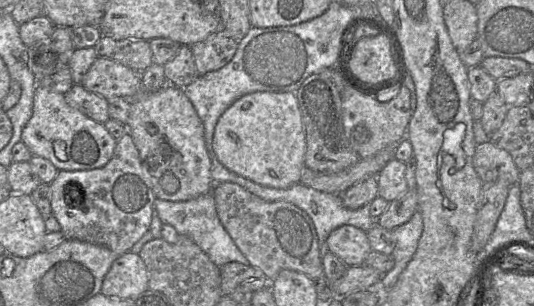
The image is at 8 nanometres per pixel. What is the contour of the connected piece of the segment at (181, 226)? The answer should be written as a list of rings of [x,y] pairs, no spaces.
[[[212,193],[181,202],[156,198],[154,209],[162,224],[174,227],[180,236],[192,239],[216,266],[221,267],[230,262],[239,262],[246,267],[251,266],[220,222]]]

